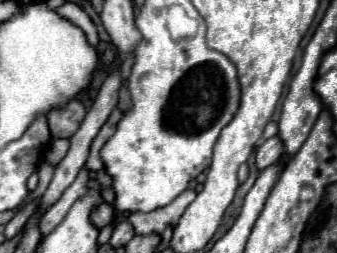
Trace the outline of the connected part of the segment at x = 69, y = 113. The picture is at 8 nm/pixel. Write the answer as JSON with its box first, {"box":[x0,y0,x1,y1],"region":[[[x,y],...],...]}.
{"box":[46,100,86,138],"region":[[[72,100],[68,106],[48,112],[46,118],[48,118],[52,138],[70,138],[78,130],[84,116],[86,110],[78,100]]]}

